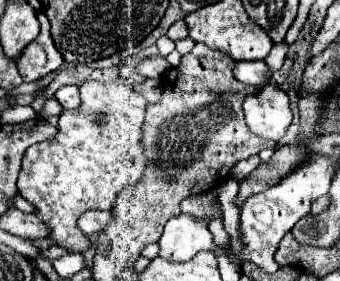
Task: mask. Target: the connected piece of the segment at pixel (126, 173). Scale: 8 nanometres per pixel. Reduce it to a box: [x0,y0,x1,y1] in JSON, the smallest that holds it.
[17,81,145,251]

